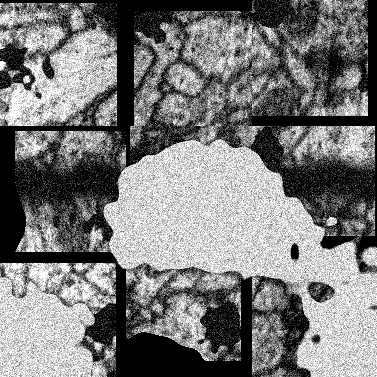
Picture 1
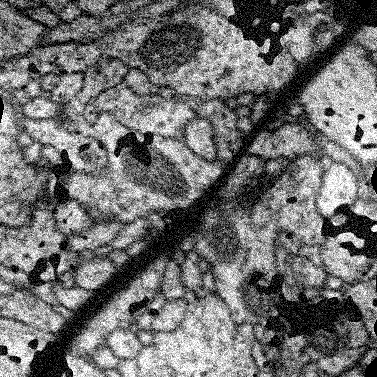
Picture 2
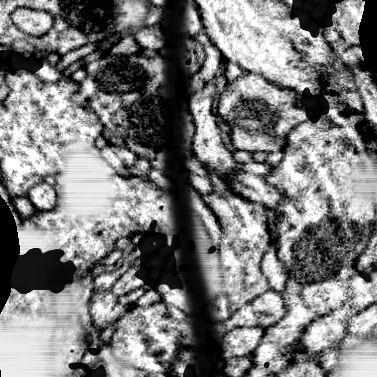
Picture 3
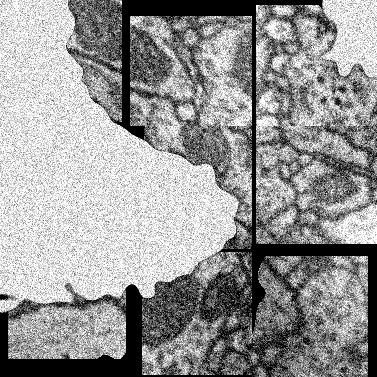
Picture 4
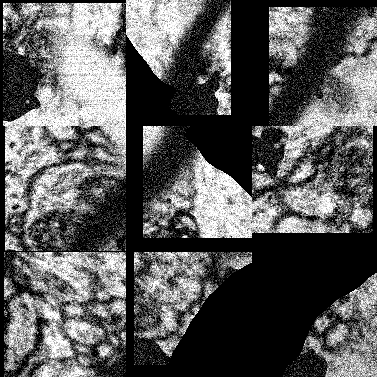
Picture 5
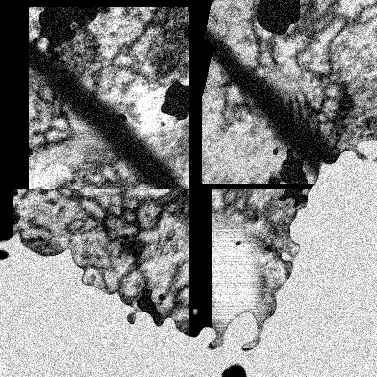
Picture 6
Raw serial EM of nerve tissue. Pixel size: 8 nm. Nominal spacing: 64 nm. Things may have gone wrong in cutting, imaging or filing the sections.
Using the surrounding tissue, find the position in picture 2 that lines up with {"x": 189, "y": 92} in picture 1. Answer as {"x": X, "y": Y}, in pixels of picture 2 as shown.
{"x": 314, "y": 202}

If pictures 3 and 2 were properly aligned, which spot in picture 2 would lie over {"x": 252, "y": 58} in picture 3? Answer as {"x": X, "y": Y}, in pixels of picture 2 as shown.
{"x": 321, "y": 96}

